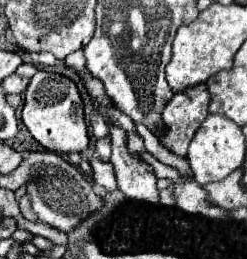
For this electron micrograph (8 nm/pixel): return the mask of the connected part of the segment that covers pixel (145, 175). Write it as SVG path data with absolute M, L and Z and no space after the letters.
M108 125L108 129L110 129L110 137L112 137L110 163L114 165L120 191L136 203L158 205L160 195L158 195L158 187L156 187L154 169L146 161L140 161L130 155L130 151L126 147L126 133L122 129L118 129L114 125Z

